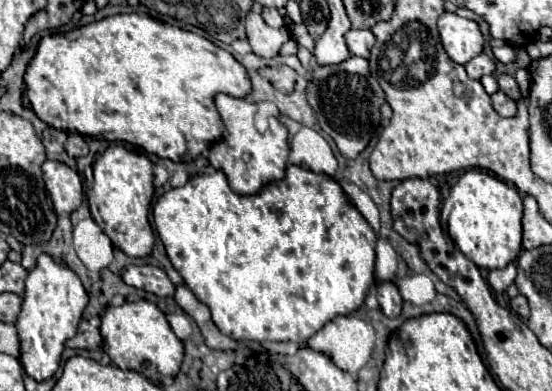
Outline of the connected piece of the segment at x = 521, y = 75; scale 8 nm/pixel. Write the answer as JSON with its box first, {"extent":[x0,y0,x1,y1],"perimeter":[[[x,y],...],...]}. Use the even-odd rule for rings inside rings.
{"extent":[516,69,532,97],"perimeter":[[[518,69],[518,71],[516,71],[516,81],[518,81],[518,85],[520,85],[522,95],[528,97],[528,93],[530,93],[530,83],[532,83],[530,73],[528,73],[526,69]]]}

